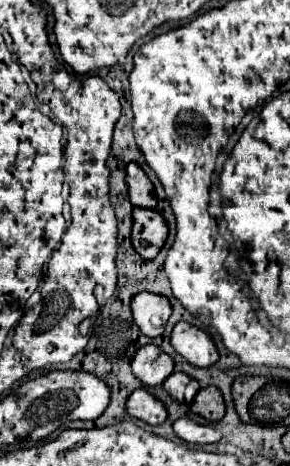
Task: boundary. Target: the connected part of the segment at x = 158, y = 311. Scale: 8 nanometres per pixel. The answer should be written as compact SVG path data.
M139 293L131 301L135 323L147 337L159 337L171 315L171 303L157 293Z

